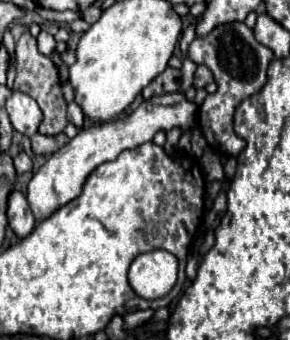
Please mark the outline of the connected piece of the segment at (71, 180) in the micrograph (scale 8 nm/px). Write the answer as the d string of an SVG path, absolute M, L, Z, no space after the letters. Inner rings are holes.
M168 93L168 95L160 95L160 97L152 97L148 101L144 101L134 113L126 115L124 119L116 119L116 121L106 121L106 123L94 123L88 129L82 129L68 145L64 145L60 151L56 151L44 165L42 169L32 177L32 181L28 183L28 203L32 207L34 217L46 219L48 215L52 215L58 207L62 207L64 203L72 201L74 197L80 195L82 191L82 183L84 179L100 165L106 161L116 159L122 151L126 149L136 149L142 143L152 141L152 137L158 131L170 131L174 127L186 131L190 127L196 125L196 115L198 107L194 105L194 101L188 101L182 93Z

